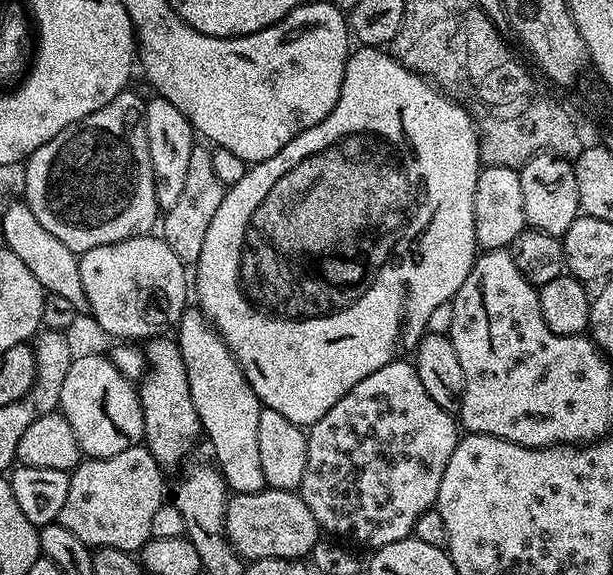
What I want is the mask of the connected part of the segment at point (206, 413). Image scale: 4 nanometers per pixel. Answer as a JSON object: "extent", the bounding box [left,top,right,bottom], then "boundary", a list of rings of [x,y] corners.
{"extent":[177,307,265,494],"boundary":[[[188,307],[177,325],[177,343],[181,350],[181,358],[185,358],[185,370],[189,374],[189,390],[193,394],[193,404],[197,406],[199,427],[202,435],[211,443],[214,463],[217,465],[227,487],[232,493],[253,494],[265,487],[265,474],[261,474],[261,453],[257,446],[257,422],[261,418],[263,408],[257,394],[253,394],[253,386],[245,378],[241,366],[231,355],[229,346],[219,337],[219,333],[210,327],[198,307]]]}

